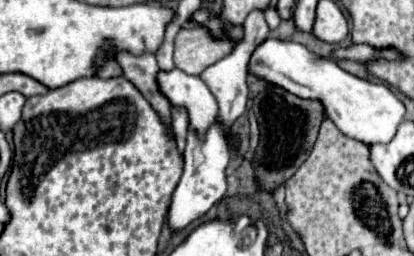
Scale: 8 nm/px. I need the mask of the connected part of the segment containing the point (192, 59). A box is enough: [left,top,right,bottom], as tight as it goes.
[174,27,236,75]

